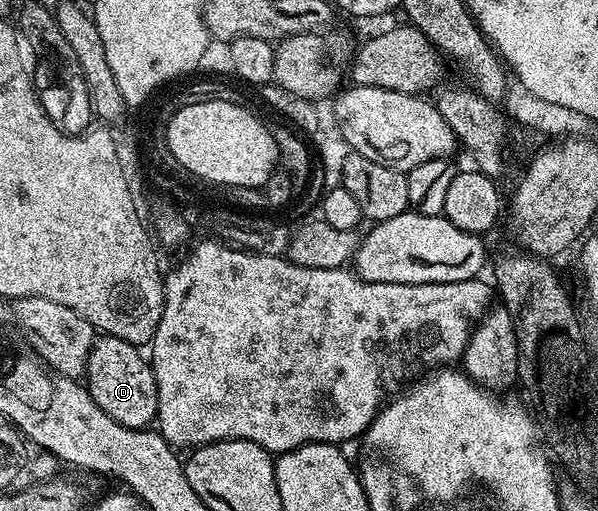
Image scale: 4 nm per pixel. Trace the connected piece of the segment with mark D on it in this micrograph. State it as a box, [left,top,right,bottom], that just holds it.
[85,336,157,429]

